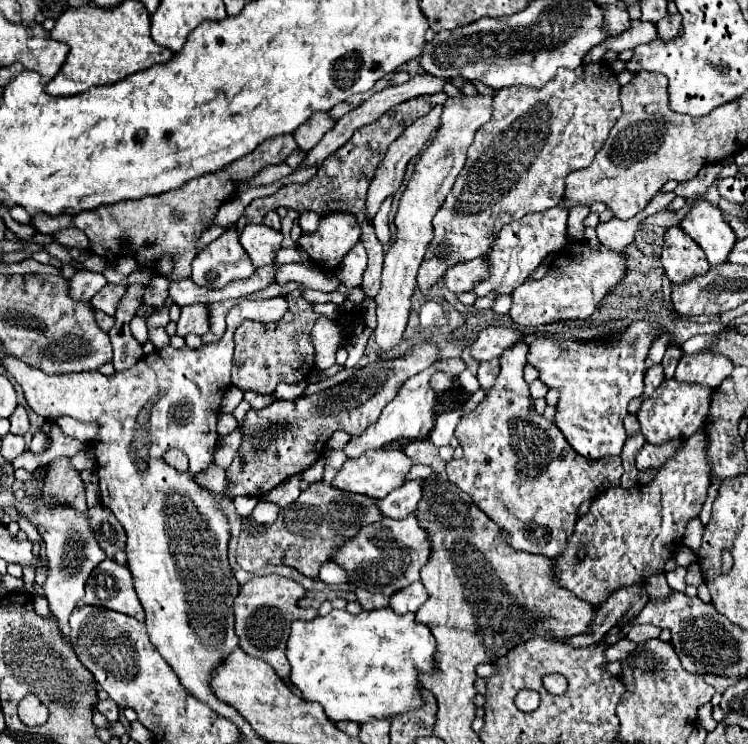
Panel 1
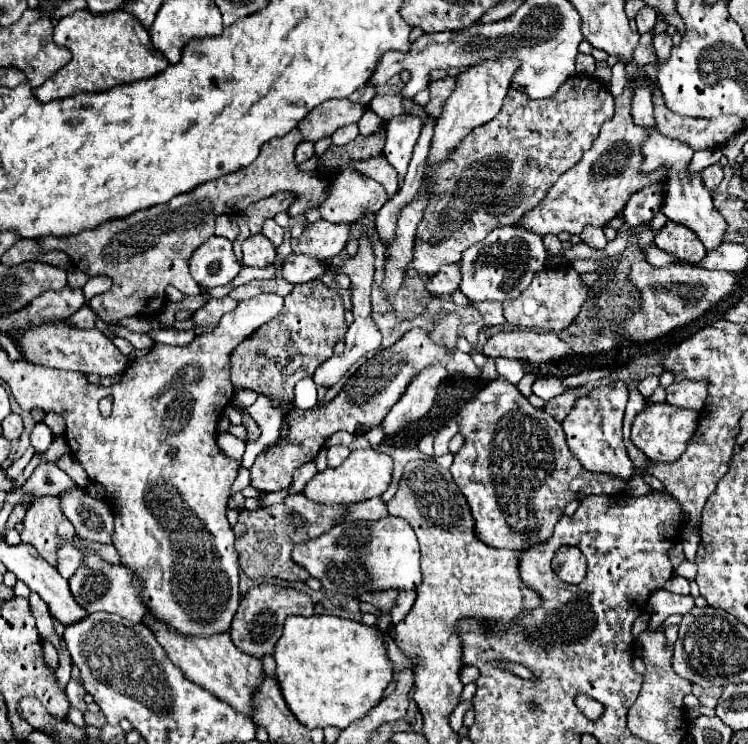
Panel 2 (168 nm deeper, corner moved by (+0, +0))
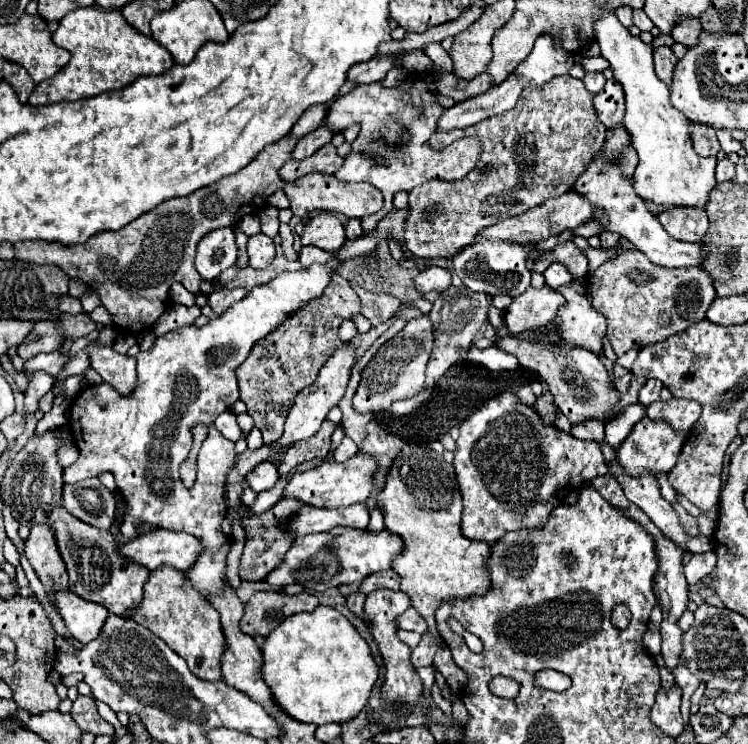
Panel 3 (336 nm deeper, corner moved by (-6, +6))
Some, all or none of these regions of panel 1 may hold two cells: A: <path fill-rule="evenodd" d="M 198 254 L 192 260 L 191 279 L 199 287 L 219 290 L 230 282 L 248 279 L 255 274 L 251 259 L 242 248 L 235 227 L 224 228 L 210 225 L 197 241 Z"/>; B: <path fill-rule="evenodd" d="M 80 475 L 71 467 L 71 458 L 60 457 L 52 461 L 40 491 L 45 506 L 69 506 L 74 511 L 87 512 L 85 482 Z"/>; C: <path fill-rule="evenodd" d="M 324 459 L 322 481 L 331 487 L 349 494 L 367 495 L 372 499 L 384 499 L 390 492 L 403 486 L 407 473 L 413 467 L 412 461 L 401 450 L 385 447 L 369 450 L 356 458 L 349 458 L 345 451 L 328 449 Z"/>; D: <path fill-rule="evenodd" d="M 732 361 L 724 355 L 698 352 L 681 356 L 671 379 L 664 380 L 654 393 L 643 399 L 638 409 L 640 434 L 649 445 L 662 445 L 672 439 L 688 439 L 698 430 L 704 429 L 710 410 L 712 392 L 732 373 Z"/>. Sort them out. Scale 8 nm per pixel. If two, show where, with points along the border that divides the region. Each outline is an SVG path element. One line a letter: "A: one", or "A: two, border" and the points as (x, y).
A: two, border (226, 228), (220, 236), (199, 250)
B: one
C: two, border (348, 457), (331, 480), (331, 484)
D: two, border (672, 378), (679, 382), (699, 383), (713, 389)

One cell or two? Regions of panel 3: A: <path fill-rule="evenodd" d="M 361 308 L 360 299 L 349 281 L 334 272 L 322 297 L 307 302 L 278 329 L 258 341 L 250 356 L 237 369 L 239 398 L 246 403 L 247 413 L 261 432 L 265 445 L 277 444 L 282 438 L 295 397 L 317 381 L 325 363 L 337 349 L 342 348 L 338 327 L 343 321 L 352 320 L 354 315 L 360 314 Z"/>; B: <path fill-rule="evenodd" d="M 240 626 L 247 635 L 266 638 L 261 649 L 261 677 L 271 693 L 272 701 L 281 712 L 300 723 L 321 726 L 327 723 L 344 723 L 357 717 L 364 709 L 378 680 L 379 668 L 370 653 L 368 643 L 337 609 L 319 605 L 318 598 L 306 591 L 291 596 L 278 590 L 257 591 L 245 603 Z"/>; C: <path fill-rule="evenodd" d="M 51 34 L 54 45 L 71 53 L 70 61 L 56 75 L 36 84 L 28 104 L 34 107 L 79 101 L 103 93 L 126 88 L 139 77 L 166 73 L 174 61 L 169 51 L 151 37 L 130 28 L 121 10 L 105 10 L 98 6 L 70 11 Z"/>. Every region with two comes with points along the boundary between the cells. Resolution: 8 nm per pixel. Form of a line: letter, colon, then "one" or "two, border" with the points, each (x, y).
A: one
B: two, border (318, 606), (312, 610), (295, 612), (288, 616), (266, 637)
C: one

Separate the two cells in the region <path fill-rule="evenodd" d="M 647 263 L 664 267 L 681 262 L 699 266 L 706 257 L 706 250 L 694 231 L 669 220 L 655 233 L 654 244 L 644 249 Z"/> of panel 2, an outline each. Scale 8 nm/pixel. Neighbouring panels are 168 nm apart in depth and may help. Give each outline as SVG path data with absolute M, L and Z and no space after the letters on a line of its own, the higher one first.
M669 220L655 233L654 244L677 259L677 262L699 266L706 257L706 250L694 231Z
M652 244L644 249L646 254L647 263L650 263L653 267L664 267L670 265L670 263L677 262L676 258L672 255L658 249L655 244Z

